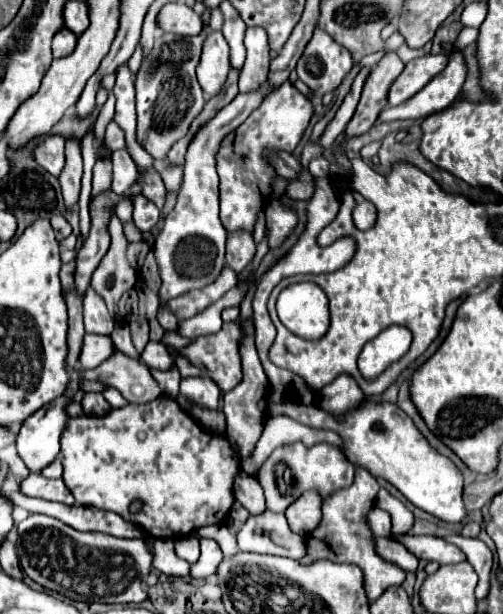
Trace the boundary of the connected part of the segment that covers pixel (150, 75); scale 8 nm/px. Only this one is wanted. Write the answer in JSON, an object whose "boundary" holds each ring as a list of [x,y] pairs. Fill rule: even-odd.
{"boundary":[[[205,33],[201,37],[185,37],[185,41],[179,37],[169,41],[169,35],[161,37],[155,41],[155,47],[147,59],[143,59],[143,65],[137,73],[135,79],[135,89],[137,89],[137,141],[139,145],[155,159],[163,161],[167,159],[169,149],[187,135],[191,123],[199,117],[205,99],[203,99],[203,89],[195,77],[195,67],[201,57],[201,47],[205,41]],[[185,45],[185,55],[181,59],[175,57],[175,47]],[[171,67],[171,69],[163,69]],[[173,79],[173,93],[167,93],[161,99],[161,93]]]}

